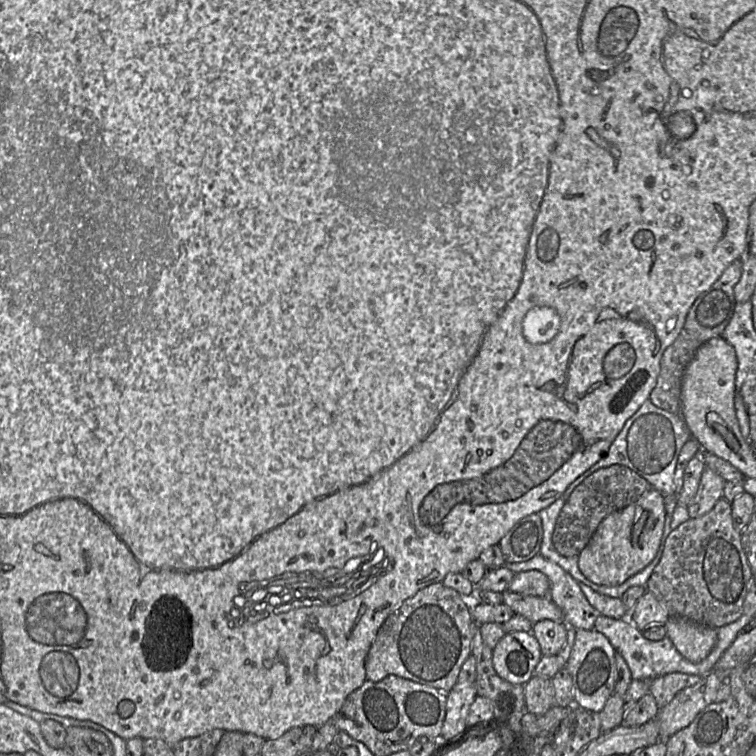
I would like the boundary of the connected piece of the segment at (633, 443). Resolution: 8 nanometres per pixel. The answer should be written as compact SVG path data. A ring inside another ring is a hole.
M646 400L626 421L611 444L607 454L588 469L585 478L598 469L614 464L628 467L664 495L676 495L674 473L683 445L691 438L690 431L680 415L656 407Z

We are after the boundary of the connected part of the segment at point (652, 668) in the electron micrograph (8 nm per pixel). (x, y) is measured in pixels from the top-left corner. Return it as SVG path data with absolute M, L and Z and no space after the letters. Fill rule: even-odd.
M743 614L735 622L718 628L716 646L710 654L699 663L692 663L685 659L677 651L673 642L668 637L665 637L660 641L650 641L646 639L642 635L642 632L628 618L614 619L599 615L595 621L594 630L606 636L615 651L624 658L633 680L654 679L656 677L675 672L704 677L713 670L716 662L752 619L753 616Z

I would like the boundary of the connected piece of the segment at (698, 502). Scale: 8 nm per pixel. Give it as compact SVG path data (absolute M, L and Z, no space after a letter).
M705 467L697 493L687 506L689 519L698 518L708 513L723 498L725 480L710 468Z

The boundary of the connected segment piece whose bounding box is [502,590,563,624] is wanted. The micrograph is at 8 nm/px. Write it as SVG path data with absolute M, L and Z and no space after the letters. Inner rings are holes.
M508 590L502 592L502 603L510 607L516 615L521 615L536 623L541 620L563 622L561 609L549 597L535 597L513 593Z

